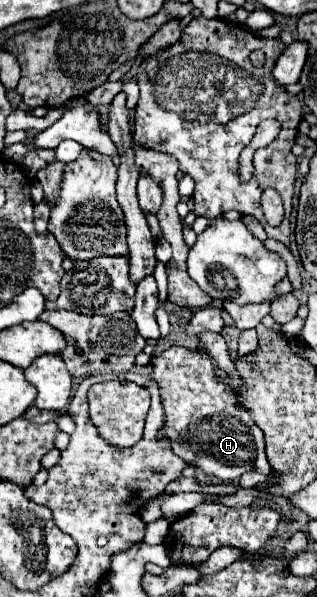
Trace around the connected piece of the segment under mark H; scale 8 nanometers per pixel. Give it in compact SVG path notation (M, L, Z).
M170 347L154 359L152 379L160 385L166 413L160 435L172 441L178 457L208 475L220 477L224 483L232 483L248 471L272 475L260 427L248 411L236 407L236 397L228 395L228 387L214 375L212 361L206 353Z

